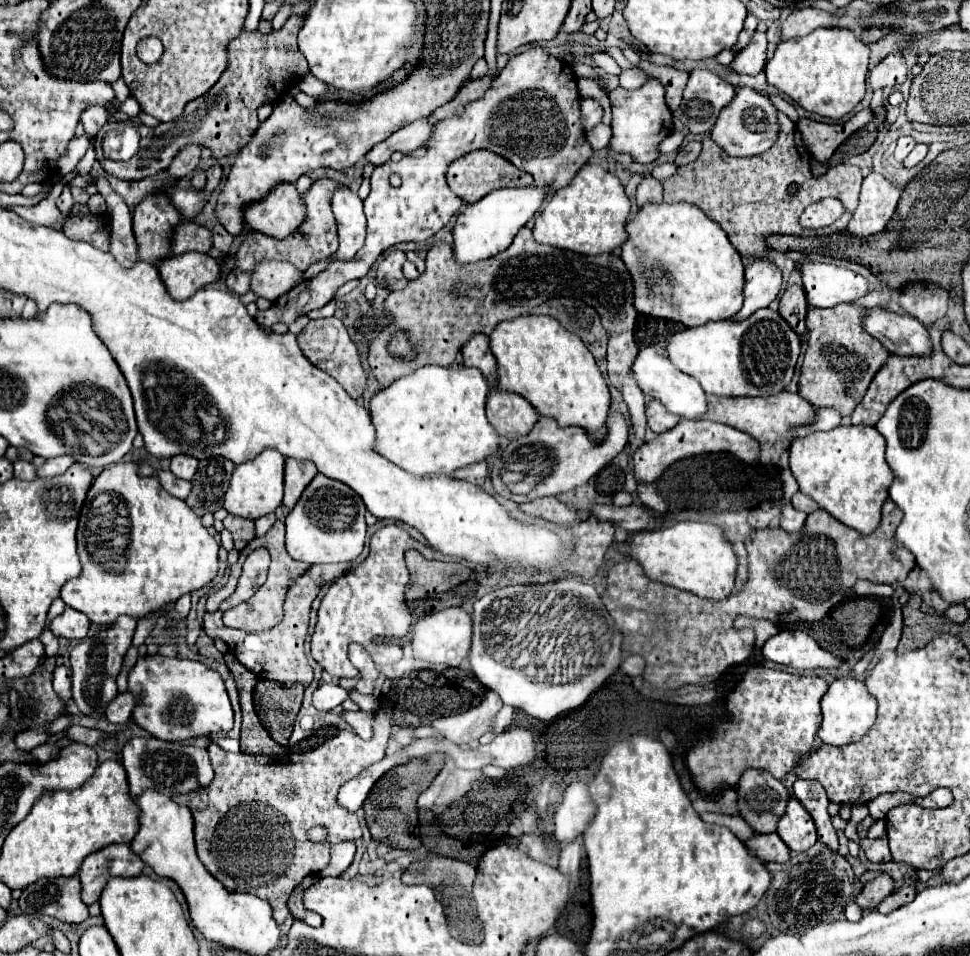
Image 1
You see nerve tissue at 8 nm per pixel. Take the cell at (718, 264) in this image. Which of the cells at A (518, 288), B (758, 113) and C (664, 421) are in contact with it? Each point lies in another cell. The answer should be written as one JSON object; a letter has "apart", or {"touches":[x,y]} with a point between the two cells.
{"A":{"touches":[632,285]},"B":"apart","C":"apart"}

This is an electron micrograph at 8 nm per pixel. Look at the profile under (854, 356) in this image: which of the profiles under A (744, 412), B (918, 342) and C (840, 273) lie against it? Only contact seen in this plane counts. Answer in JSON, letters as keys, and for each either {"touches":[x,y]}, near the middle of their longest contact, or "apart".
{"A":{"touches":[807,400]},"B":{"touches":[874,336]},"C":{"touches":[831,306]}}

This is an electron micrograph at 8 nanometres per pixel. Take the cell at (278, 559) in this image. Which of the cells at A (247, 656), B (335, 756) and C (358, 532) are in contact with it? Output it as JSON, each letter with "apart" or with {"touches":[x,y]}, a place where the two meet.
{"A":{"touches":[272,626]},"B":"apart","C":{"touches":[287,550]}}

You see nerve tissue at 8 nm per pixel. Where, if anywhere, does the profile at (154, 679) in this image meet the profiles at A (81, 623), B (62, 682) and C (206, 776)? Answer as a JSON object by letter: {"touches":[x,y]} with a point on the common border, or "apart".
{"A":"apart","B":"apart","C":{"touches":[163,739]}}

